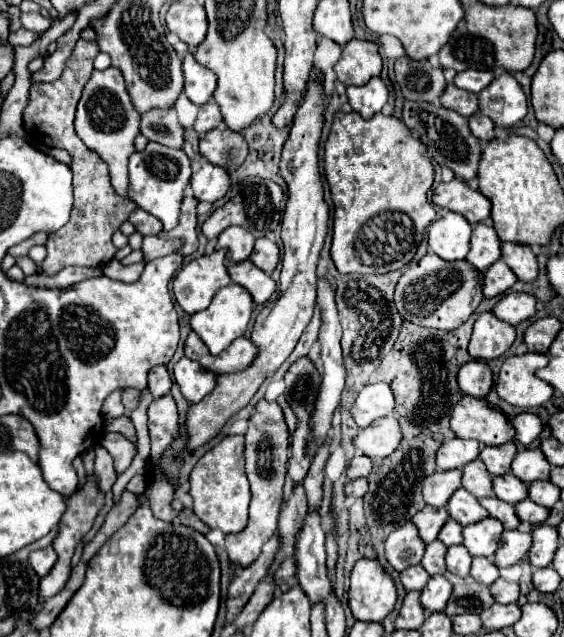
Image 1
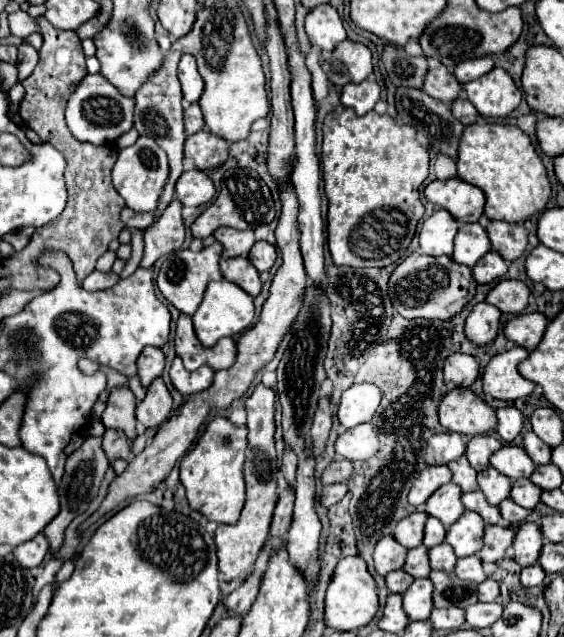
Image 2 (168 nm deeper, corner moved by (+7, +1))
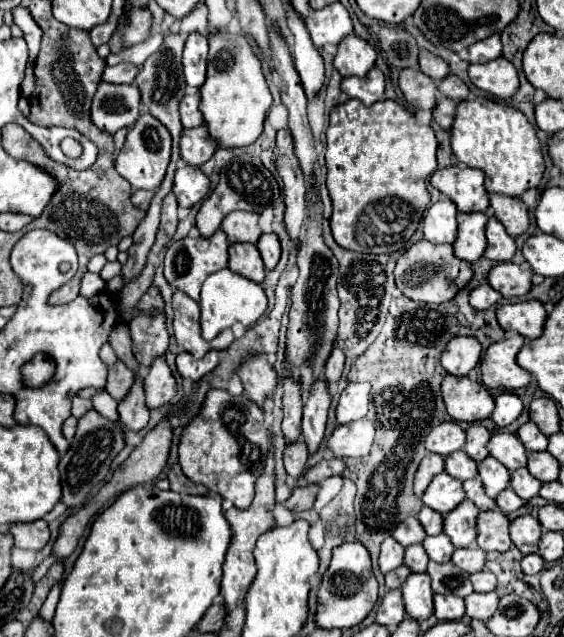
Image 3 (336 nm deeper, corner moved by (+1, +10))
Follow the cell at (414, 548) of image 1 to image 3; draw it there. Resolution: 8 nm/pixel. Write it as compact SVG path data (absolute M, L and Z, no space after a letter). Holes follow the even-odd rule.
M387 537L381 543L381 553L379 553L381 573L385 575L385 573L397 569L399 565L403 565L403 553L405 553L405 547L401 547L393 537Z

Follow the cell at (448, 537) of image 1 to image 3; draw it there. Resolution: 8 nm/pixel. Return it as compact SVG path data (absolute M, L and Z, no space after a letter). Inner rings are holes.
M423 507L419 511L417 519L423 525L423 529L425 529L427 535L439 535L443 531L443 517L437 511L429 509L429 507Z

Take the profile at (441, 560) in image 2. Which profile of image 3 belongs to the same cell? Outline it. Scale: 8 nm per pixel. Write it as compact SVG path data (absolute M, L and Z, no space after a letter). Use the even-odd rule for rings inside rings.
M439 533L435 537L425 537L423 549L427 551L429 559L431 561L437 561L437 563L449 561L451 559L451 553L455 551L455 547L451 545L451 541L449 541L449 537L445 533Z

